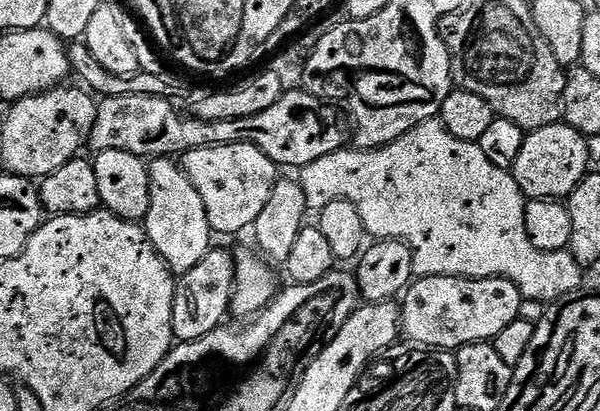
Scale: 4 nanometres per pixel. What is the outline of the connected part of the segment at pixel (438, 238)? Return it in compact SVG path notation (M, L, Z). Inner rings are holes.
M438 119L426 121L409 131L405 131L405 135L401 135L401 139L397 139L388 145L382 145L380 149L356 149L354 147L338 149L336 153L325 155L325 159L317 159L314 163L302 166L298 173L297 180L301 191L305 191L308 210L318 211L324 209L329 207L329 203L333 203L337 199L345 199L349 203L353 203L353 207L357 207L357 211L361 211L361 223L365 223L368 238L380 241L403 241L410 247L413 255L413 271L416 278L507 277L509 283L513 283L517 287L517 291L521 291L524 302L527 303L531 303L531 301L554 303L564 294L574 292L584 284L584 270L570 255L546 253L545 251L537 251L537 247L533 247L533 243L529 239L529 231L525 231L525 207L528 198L524 197L521 187L517 187L514 172L501 167L493 167L493 163L489 163L485 151L481 151L479 144L473 141L457 139L457 135L449 135L449 131L444 127L442 121Z

